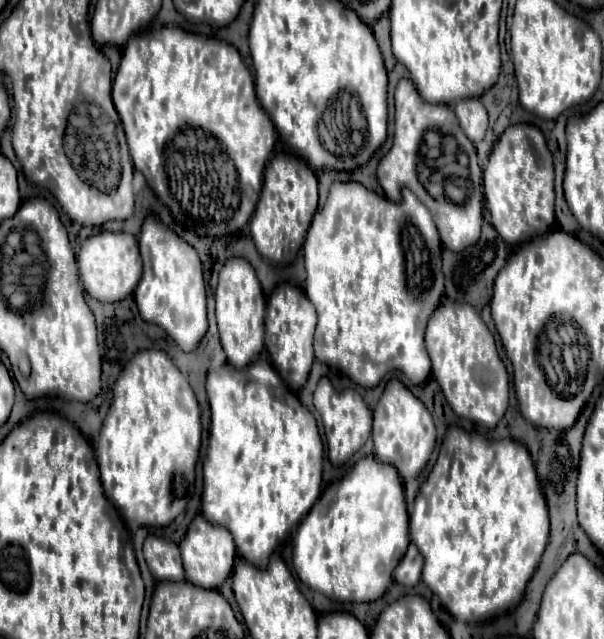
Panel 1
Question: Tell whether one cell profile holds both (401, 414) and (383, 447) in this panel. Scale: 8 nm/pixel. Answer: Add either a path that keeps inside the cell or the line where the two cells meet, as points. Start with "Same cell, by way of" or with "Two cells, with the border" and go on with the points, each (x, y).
Same cell, by way of (382, 446)

